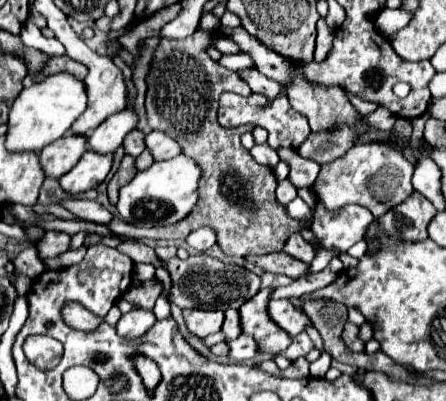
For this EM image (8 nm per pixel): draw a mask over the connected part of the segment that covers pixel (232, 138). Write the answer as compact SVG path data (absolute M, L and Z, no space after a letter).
M199 28L193 36L185 40L161 38L161 46L155 52L153 68L147 76L147 122L153 130L165 132L179 146L181 154L193 158L201 168L199 180L199 202L189 216L173 226L153 226L139 228L131 226L119 218L109 222L115 234L125 234L131 238L181 238L185 240L193 230L207 226L215 230L217 244L227 256L247 256L247 254L269 254L283 250L285 242L293 232L303 228L301 222L291 220L285 214L285 206L275 202L277 180L273 170L261 168L241 146L241 134L249 132L253 126L223 128L217 122L217 98L213 96L213 74L235 74L221 68L215 60L207 56L207 48L217 38L217 32L205 32Z

